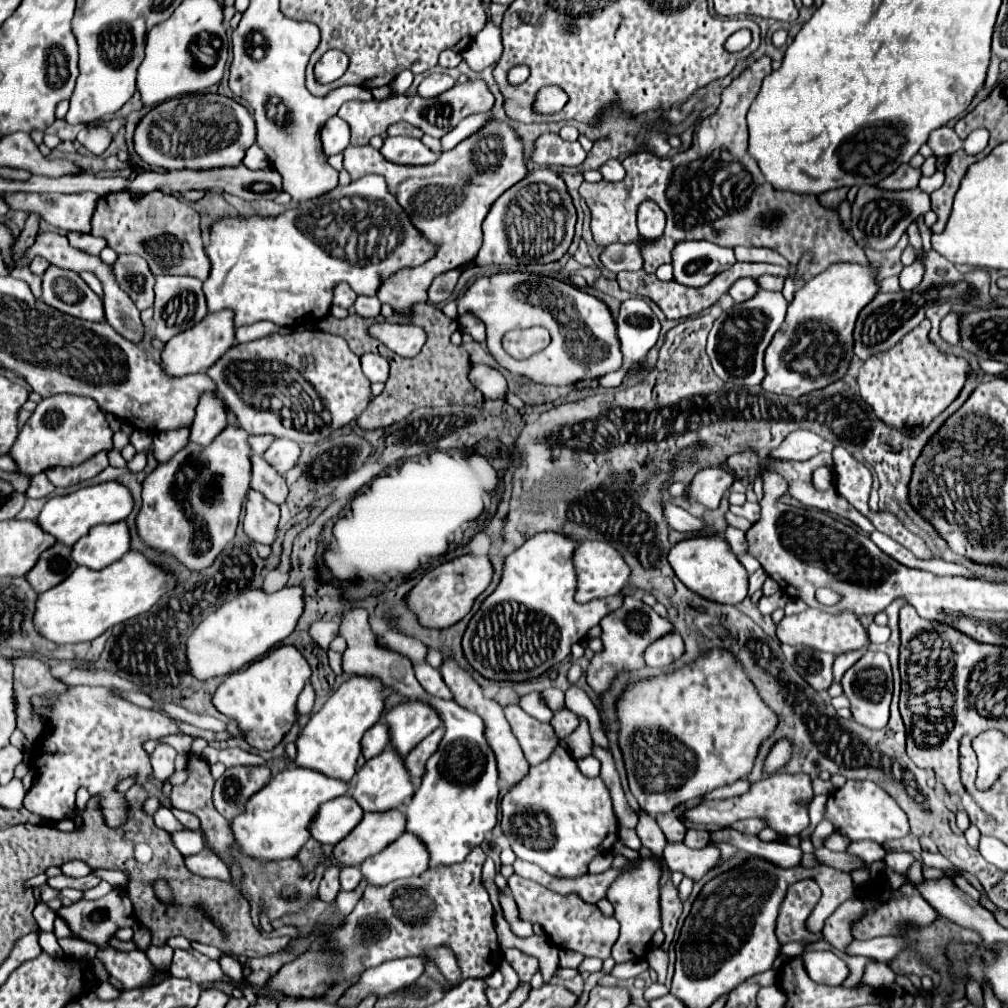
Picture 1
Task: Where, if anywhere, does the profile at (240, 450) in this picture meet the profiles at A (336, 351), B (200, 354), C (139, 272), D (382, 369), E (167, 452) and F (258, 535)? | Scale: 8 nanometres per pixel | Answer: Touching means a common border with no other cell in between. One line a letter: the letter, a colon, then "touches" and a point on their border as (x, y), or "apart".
A: touches (244, 430)
B: apart
C: apart
D: apart
E: touches (175, 454)
F: touches (245, 500)

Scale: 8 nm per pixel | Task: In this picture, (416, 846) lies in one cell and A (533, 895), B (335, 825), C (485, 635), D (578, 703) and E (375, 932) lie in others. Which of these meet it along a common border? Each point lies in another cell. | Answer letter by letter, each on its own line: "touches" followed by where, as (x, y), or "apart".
A: apart
B: apart
C: apart
D: apart
E: touches (400, 878)

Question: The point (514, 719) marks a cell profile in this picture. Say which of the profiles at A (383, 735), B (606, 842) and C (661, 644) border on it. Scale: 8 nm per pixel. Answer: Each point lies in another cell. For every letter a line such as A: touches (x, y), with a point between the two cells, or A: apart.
A: apart
B: touches (546, 759)
C: apart

